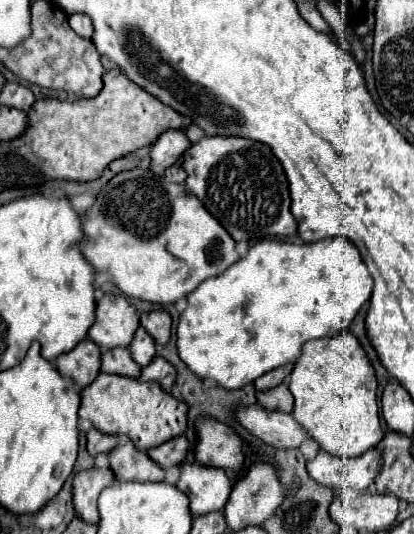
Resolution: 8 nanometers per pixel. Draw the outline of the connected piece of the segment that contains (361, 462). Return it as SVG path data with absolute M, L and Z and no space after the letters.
M319 449L317 457L307 463L309 475L321 485L333 489L357 489L365 491L377 477L379 467L373 467L381 459L379 449L369 449L359 457L333 457Z

